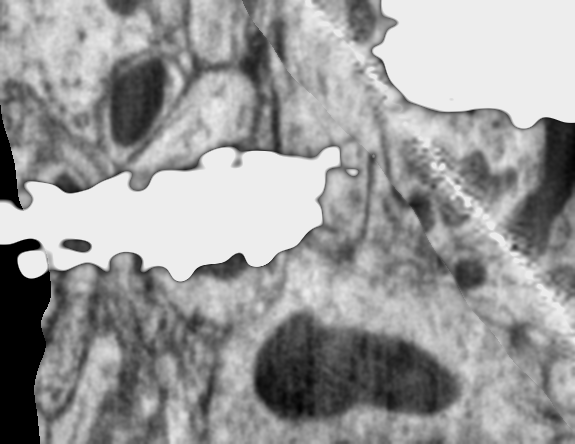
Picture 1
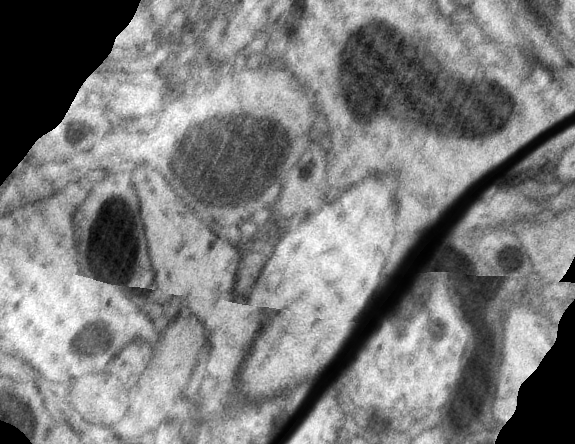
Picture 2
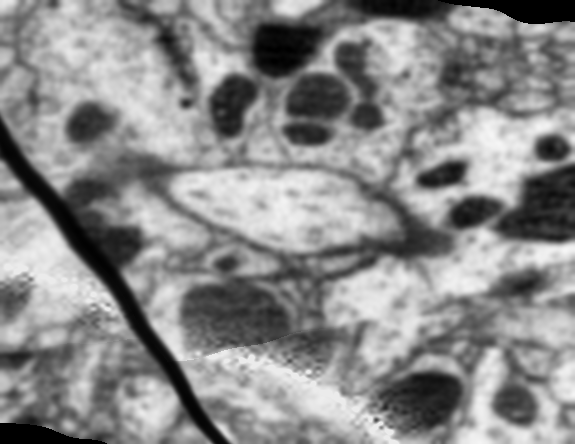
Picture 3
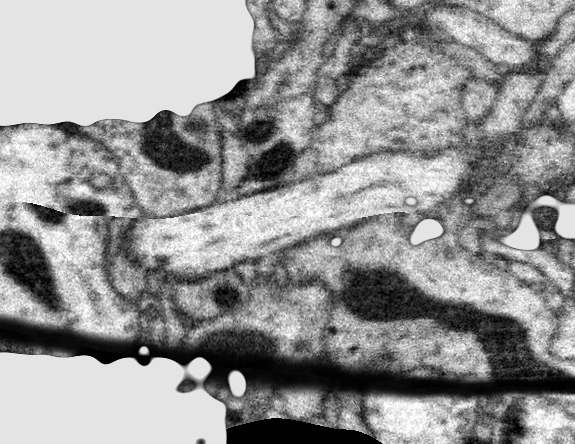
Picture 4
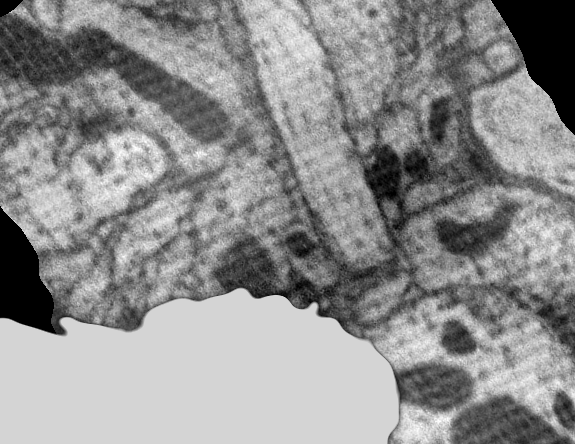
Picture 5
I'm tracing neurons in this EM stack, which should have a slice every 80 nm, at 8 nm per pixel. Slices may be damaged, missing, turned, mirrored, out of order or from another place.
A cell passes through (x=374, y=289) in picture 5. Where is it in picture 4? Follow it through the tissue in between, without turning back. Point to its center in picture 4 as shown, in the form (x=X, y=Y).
(x=123, y=279)

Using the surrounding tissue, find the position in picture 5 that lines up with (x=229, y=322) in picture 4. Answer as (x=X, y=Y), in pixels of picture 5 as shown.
(x=276, y=250)

